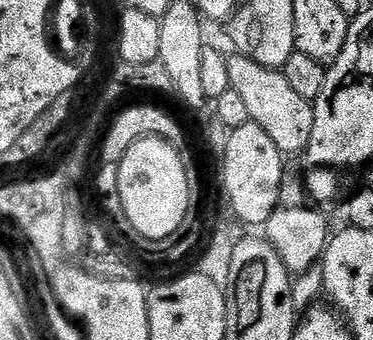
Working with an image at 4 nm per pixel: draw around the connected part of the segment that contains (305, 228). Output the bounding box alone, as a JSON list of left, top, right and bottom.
[263,171,331,274]

